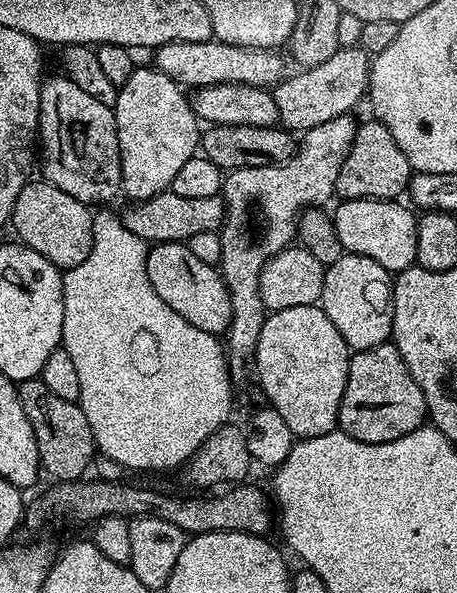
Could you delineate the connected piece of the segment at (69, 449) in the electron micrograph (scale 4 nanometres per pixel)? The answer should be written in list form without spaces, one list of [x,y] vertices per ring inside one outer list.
[[[31,378],[19,383],[22,412],[26,412],[26,420],[30,420],[30,428],[34,428],[34,436],[38,440],[38,456],[45,475],[49,474],[56,482],[78,482],[85,477],[88,465],[92,462],[92,454],[97,453],[96,441],[90,432],[90,424],[86,424],[86,416],[82,408],[70,400],[61,400],[46,384],[38,378]]]

